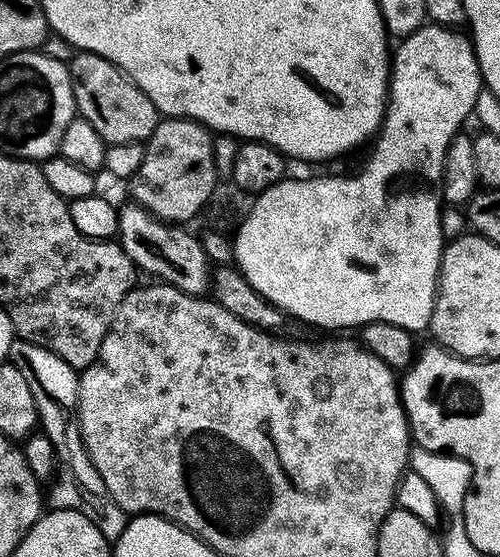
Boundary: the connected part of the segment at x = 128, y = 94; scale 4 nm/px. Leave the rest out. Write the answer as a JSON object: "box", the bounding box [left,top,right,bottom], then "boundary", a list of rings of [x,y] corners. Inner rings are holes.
{"box":[68,50,160,144],"boundary":[[[87,50],[73,56],[75,58],[69,59],[68,65],[80,117],[88,120],[88,124],[92,124],[96,132],[100,132],[107,144],[145,143],[152,136],[160,119],[159,107],[152,100],[148,100],[145,89],[139,83],[137,86],[127,71],[104,60],[104,56],[96,56]]]}

